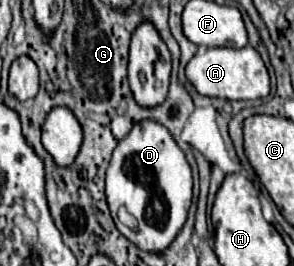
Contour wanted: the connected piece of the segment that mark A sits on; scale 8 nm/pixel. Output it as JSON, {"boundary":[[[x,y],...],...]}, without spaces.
{"boundary":[[[253,46],[245,48],[207,48],[199,50],[187,64],[187,78],[193,82],[199,94],[217,96],[225,100],[257,100],[271,92],[269,72]]]}

